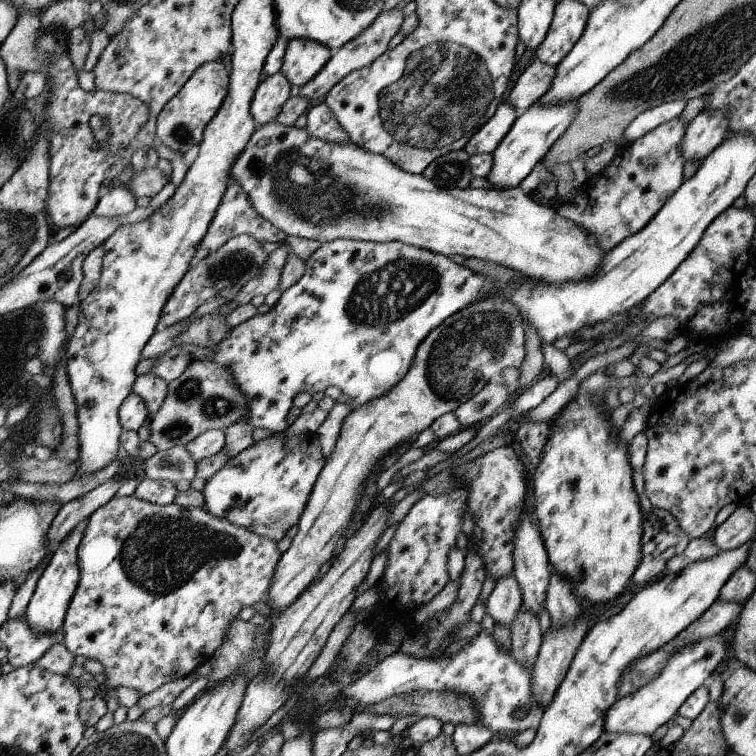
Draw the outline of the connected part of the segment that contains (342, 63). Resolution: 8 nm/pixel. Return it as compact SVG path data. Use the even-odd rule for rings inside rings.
M397 8L382 11L370 26L362 30L358 36L350 39L350 42L344 43L338 50L334 51L330 60L322 67L322 70L320 70L313 80L297 88L296 92L310 100L316 100L316 98L320 98L320 96L324 96L324 94L330 92L332 87L338 84L350 72L372 64L374 60L381 57L388 50L388 42L399 32L404 19L402 10L398 10Z

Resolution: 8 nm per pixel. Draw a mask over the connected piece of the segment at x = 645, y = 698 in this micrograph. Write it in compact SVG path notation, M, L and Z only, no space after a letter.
M720 634L685 646L672 655L664 670L644 688L638 689L633 695L614 701L604 717L604 733L632 733L651 737L662 724L672 720L674 714L684 701L695 690L698 690L704 680L718 668L718 663L726 656L726 644Z

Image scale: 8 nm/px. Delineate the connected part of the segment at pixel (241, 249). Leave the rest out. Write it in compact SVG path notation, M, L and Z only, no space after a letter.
M249 234L238 235L228 240L216 252L208 252L198 257L166 301L157 324L157 331L187 319L202 303L216 298L225 288L234 285L243 287L250 280L255 279L262 272L268 258L268 254L264 253L257 241Z

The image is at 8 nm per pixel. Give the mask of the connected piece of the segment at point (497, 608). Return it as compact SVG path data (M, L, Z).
M511 573L495 584L494 590L486 599L485 610L496 624L511 629L514 619L524 610L522 599L520 585Z

